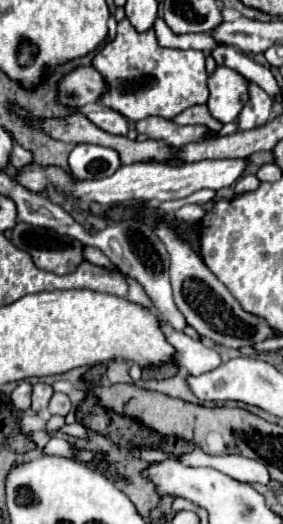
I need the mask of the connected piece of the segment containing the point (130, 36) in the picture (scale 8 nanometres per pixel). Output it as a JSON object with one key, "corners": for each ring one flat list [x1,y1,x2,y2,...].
{"corners":[[127,17,117,23,115,39,109,39,103,45,103,49,93,57,91,65,105,81,105,93,99,97,99,103,119,111,127,121,139,121,151,115,173,119,183,109,207,103,209,97,203,51,161,47,153,27,139,33]]}

